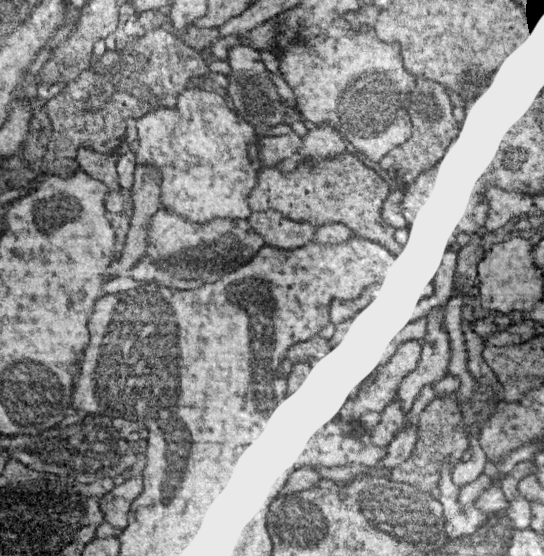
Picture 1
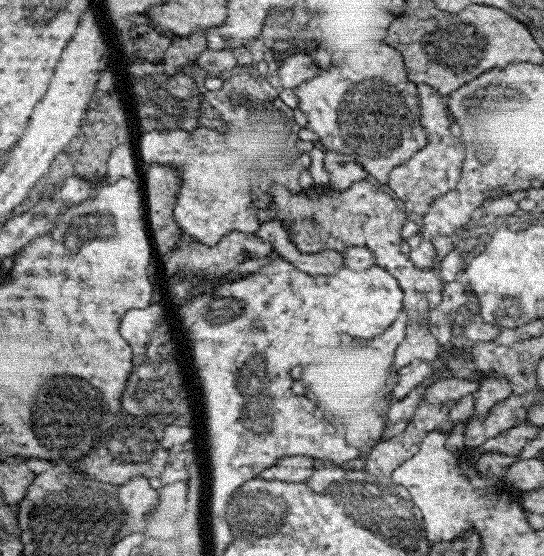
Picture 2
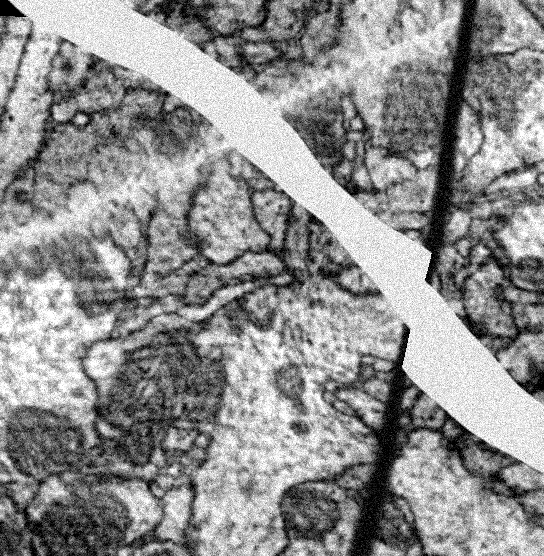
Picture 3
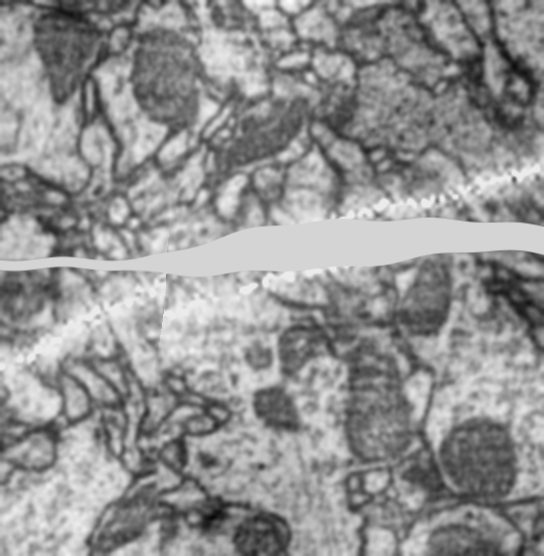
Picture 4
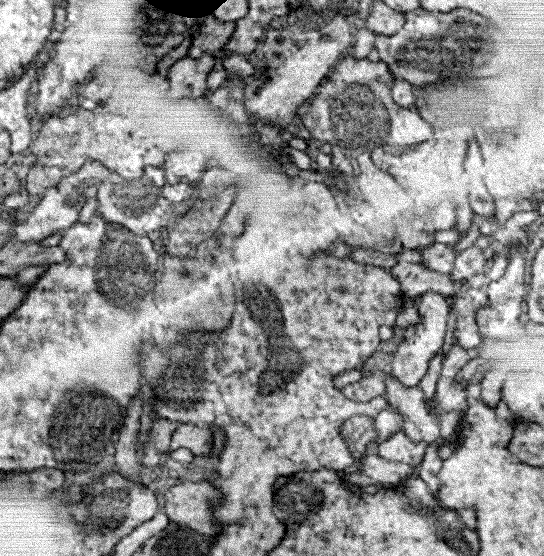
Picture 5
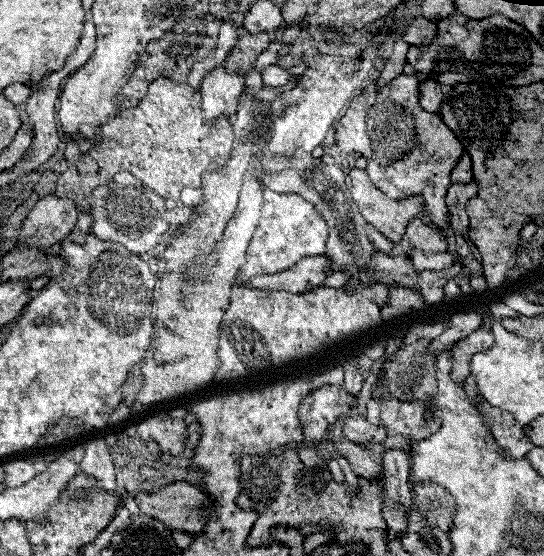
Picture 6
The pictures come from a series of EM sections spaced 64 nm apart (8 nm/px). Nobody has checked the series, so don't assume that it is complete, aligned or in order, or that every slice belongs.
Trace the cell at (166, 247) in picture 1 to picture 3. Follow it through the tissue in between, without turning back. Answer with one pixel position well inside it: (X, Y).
(258, 265)

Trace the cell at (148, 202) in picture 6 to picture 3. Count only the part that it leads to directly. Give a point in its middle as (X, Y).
(117, 220)

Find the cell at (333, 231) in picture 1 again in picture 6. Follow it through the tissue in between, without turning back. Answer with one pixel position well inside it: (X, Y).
(431, 284)

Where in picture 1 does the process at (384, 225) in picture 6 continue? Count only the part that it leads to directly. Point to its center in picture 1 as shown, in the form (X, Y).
(323, 143)

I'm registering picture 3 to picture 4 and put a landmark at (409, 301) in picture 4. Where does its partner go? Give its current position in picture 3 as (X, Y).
(115, 287)

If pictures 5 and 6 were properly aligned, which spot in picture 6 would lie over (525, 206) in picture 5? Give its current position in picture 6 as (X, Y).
(504, 229)

